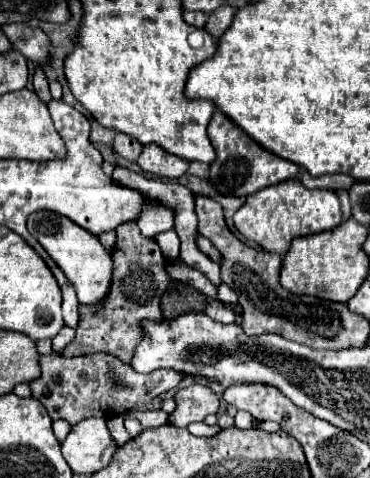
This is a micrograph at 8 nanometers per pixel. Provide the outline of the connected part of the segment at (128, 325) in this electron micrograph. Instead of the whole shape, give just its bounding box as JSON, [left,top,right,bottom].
[62,224,172,364]

